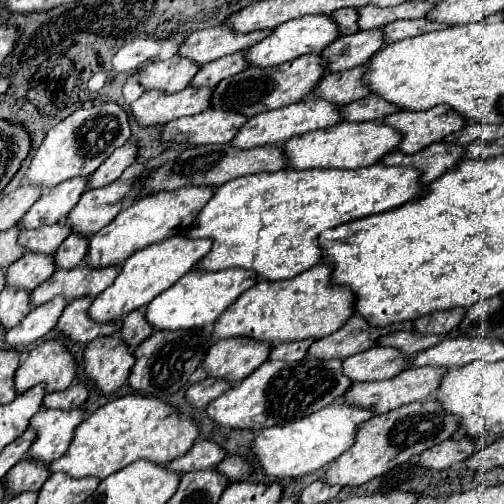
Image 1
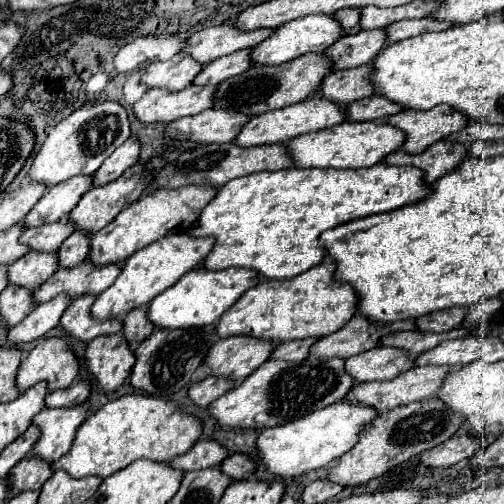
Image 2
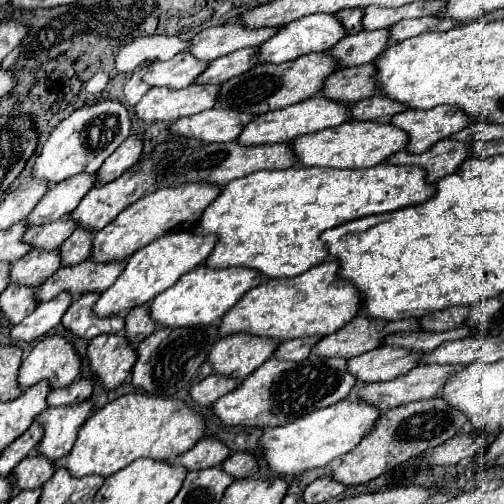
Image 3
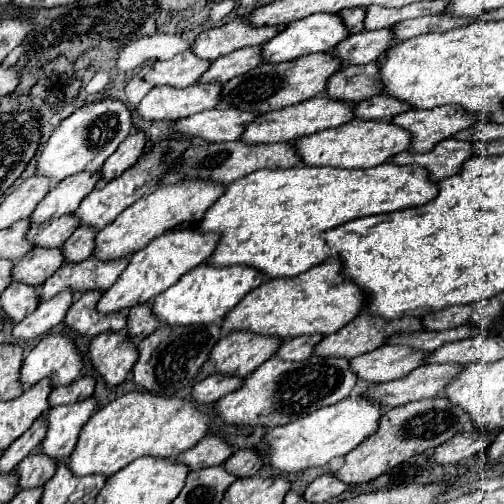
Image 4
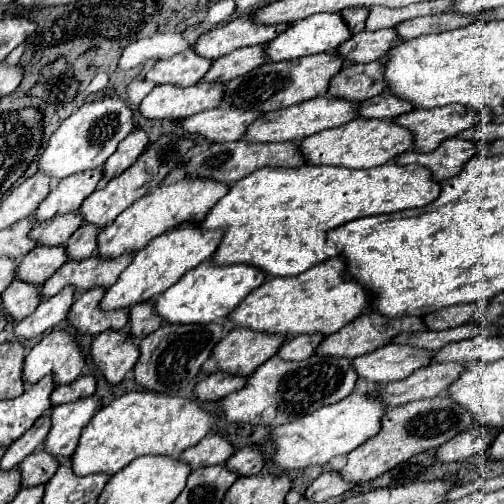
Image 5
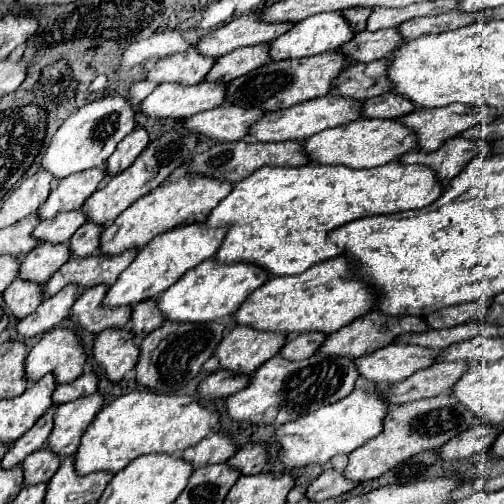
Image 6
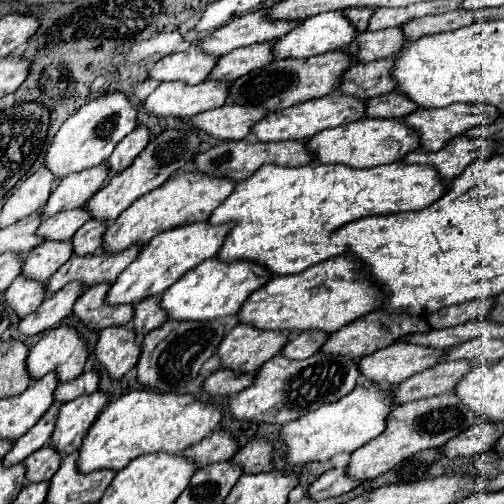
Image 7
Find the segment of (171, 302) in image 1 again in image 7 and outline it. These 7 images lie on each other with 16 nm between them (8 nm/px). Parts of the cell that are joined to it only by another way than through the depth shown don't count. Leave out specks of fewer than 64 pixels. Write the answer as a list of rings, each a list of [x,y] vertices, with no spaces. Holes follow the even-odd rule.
[[[210,258],[196,268],[188,270],[176,284],[172,284],[166,292],[160,294],[160,308],[166,312],[170,320],[190,320],[190,322],[208,322],[224,316],[232,316],[240,310],[244,300],[260,286],[270,280],[270,272],[260,268],[258,264],[240,262],[220,262],[218,258]]]

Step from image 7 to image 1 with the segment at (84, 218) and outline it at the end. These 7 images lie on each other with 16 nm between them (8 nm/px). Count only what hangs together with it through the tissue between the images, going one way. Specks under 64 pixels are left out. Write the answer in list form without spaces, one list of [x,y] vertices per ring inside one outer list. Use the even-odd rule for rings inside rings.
[[[58,222],[54,226],[22,232],[18,236],[18,244],[34,254],[52,254],[68,236],[70,236],[70,230],[64,226],[64,222]]]

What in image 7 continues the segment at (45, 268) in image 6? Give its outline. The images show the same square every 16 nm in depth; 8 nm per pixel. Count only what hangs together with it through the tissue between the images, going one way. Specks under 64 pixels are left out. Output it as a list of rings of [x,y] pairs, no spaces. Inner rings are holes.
[[[42,242],[24,258],[22,274],[24,278],[48,282],[50,276],[72,256],[68,242]]]

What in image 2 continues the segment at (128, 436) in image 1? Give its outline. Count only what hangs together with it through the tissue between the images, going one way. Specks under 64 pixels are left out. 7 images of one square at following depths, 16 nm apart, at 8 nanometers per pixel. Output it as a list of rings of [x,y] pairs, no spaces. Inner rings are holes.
[[[126,394],[90,414],[84,420],[84,424],[80,424],[80,428],[76,430],[76,438],[68,454],[52,462],[50,468],[52,472],[64,470],[74,478],[108,478],[110,474],[122,470],[124,466],[140,458],[166,464],[188,452],[198,440],[200,432],[202,430],[196,416],[182,412],[176,404],[156,396]]]

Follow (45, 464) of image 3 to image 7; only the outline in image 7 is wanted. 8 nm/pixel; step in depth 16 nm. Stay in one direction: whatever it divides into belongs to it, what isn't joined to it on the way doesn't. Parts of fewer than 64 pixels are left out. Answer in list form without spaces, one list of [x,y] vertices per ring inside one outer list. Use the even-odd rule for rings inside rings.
[[[44,446],[36,450],[32,456],[28,456],[22,462],[26,468],[26,482],[28,484],[48,482],[60,468],[60,462],[62,462],[62,456],[58,452],[52,452],[52,448]]]

